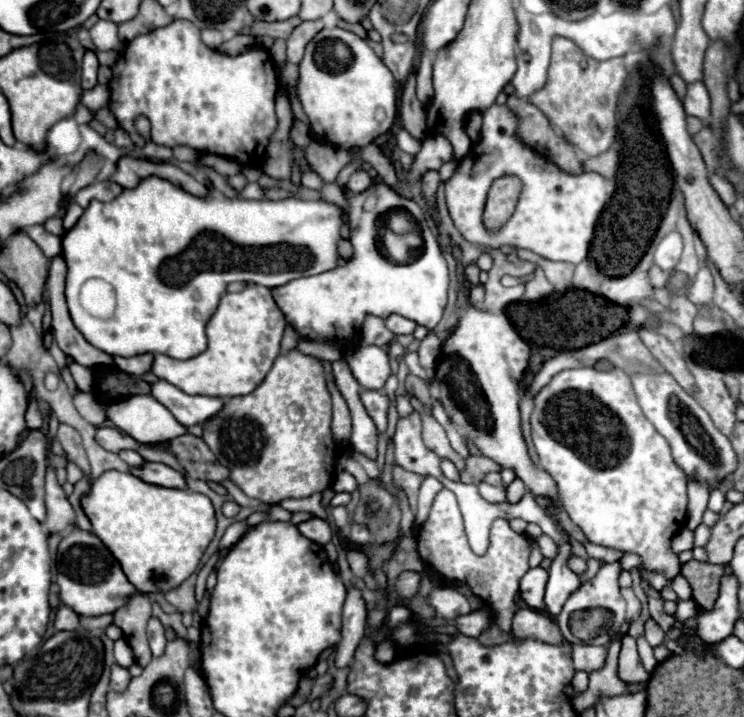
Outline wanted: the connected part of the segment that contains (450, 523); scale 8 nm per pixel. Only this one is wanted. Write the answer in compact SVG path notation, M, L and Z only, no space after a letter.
M440 490L428 520L420 526L418 532L418 554L422 562L430 564L436 572L450 580L460 580L470 586L470 590L480 596L486 604L492 606L494 622L500 630L510 632L512 628L512 616L516 612L516 594L518 594L518 582L528 572L528 556L532 550L532 540L524 534L516 534L506 520L498 518L492 524L490 530L490 546L484 556L476 556L468 544L462 514L456 502L454 492Z

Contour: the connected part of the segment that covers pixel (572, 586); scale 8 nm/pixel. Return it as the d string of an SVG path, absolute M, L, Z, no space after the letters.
M564 542L558 548L558 556L552 560L550 566L550 576L548 576L548 584L546 584L546 594L544 594L544 612L550 616L558 616L560 608L566 604L568 596L572 592L576 592L576 588L582 584L578 574L574 574L568 566L566 566L566 558L570 556L570 544Z

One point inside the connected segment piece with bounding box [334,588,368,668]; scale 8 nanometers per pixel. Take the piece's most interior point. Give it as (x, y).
(354, 615)

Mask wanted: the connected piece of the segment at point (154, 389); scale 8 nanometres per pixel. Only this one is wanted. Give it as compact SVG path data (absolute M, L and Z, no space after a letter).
M158 380L158 382L150 384L150 394L160 404L164 404L174 414L174 418L184 426L206 422L216 412L220 412L222 404L224 404L222 398L188 396L182 390L178 390L176 386L168 384L166 380Z

